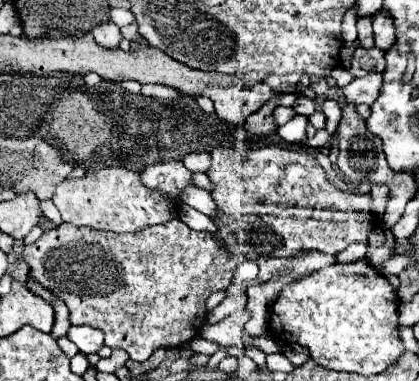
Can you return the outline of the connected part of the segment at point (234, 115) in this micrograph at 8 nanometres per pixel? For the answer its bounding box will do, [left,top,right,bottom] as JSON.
[201,83,271,123]

